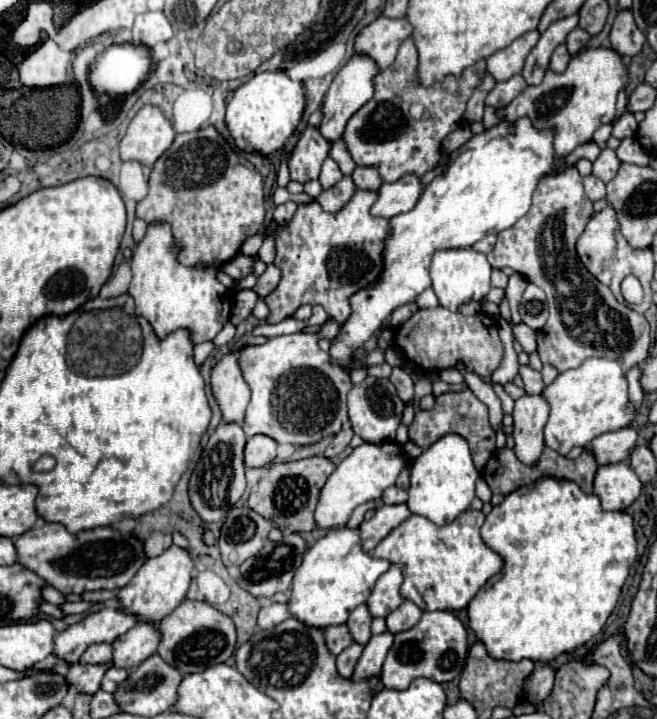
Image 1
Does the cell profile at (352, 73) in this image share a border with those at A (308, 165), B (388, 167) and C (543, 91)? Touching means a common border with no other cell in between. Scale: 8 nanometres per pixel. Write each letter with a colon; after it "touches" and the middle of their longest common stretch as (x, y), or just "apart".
A: touches (323, 135)
B: touches (361, 105)
C: apart

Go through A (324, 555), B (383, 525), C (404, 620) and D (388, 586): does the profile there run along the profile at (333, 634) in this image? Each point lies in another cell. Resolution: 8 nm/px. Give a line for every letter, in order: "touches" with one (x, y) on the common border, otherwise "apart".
A: touches (334, 624)
B: apart
C: apart
D: apart

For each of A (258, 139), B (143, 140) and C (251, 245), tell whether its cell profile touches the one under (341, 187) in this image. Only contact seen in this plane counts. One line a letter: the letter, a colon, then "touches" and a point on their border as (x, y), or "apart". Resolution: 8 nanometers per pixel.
A: apart
B: apart
C: apart

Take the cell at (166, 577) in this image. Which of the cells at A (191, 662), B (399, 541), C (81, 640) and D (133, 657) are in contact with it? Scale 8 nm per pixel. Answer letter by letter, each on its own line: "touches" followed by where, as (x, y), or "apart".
A: touches (171, 612)
B: apart
C: touches (126, 613)
D: touches (148, 620)

